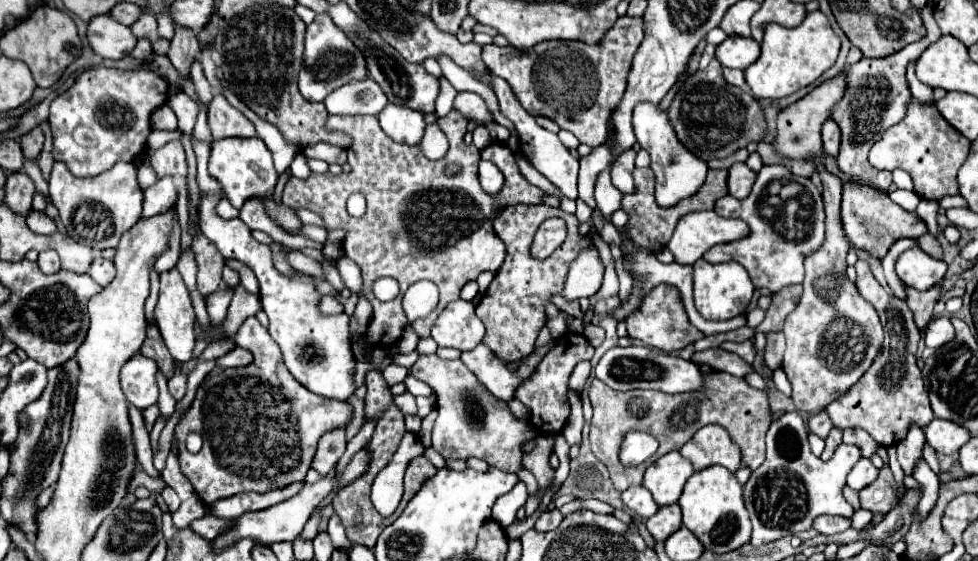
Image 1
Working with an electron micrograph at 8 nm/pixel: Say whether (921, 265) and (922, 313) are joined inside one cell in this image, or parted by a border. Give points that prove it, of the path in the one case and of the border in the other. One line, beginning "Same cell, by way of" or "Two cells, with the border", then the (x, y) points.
Two cells, with the border (908, 288), (913, 288), (917, 291), (923, 292), (933, 287), (935, 283), (944, 280)

